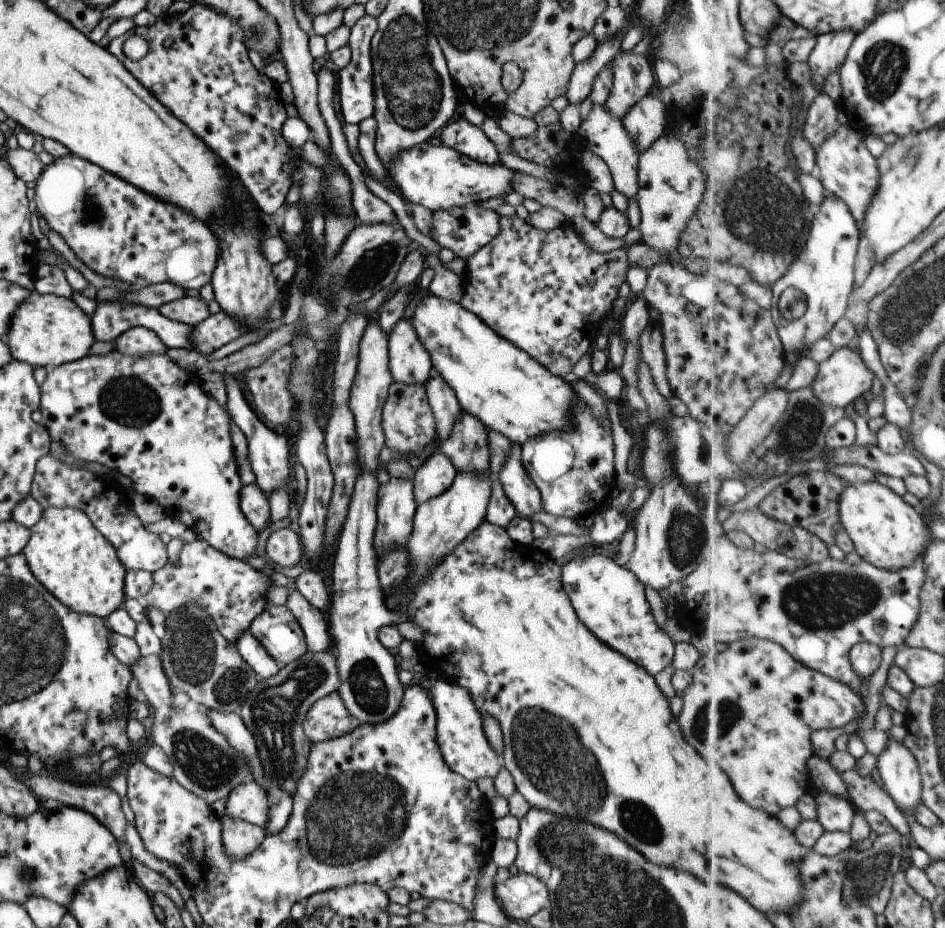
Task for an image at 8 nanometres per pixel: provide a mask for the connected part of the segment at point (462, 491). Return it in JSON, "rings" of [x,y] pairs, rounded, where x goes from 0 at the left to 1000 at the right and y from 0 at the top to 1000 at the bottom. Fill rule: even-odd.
{"rings":[[[484,509],[478,524],[470,532],[442,545],[438,556],[438,571],[434,575],[436,588],[432,588],[432,595],[436,597],[436,606],[444,610],[442,621],[447,621],[449,614],[459,610],[459,606],[470,601],[470,597],[476,597],[514,560],[519,534],[521,534],[521,517],[516,511]]]}

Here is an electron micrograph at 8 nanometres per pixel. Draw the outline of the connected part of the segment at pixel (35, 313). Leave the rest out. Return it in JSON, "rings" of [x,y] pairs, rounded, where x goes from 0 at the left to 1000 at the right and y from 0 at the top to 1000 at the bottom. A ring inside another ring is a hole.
{"rings":[[[34,315],[13,338],[8,362],[3,365],[15,387],[54,398],[93,384],[102,369],[95,342],[74,321]]]}

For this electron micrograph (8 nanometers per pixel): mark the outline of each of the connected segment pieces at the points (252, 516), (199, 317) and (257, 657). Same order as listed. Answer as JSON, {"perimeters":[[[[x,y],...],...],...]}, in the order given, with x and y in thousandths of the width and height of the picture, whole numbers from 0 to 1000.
{"perimeters":[[[[256,523],[254,528],[254,547],[260,560],[276,573],[286,564],[286,545],[281,532],[271,524]]],[[[201,318],[190,321],[190,323],[176,325],[169,329],[167,334],[171,337],[171,341],[176,341],[180,345],[201,349],[201,351],[212,349],[223,339],[216,322],[212,323],[212,321]]],[[[265,677],[254,683],[254,688],[250,690],[252,703],[256,706],[256,709],[270,722],[270,725],[276,731],[292,731],[294,730],[294,722],[296,719],[292,711],[290,711],[280,698],[273,692]]]]}

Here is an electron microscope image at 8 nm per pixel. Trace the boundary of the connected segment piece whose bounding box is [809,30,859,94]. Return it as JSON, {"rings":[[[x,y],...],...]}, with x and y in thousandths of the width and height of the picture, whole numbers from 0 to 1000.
{"rings":[[[888,32],[866,40],[866,47],[856,68],[860,75],[861,88],[866,91],[869,101],[873,101],[870,95],[872,95],[876,82],[883,78],[889,78],[893,73],[899,53],[908,38],[905,32]]]}

